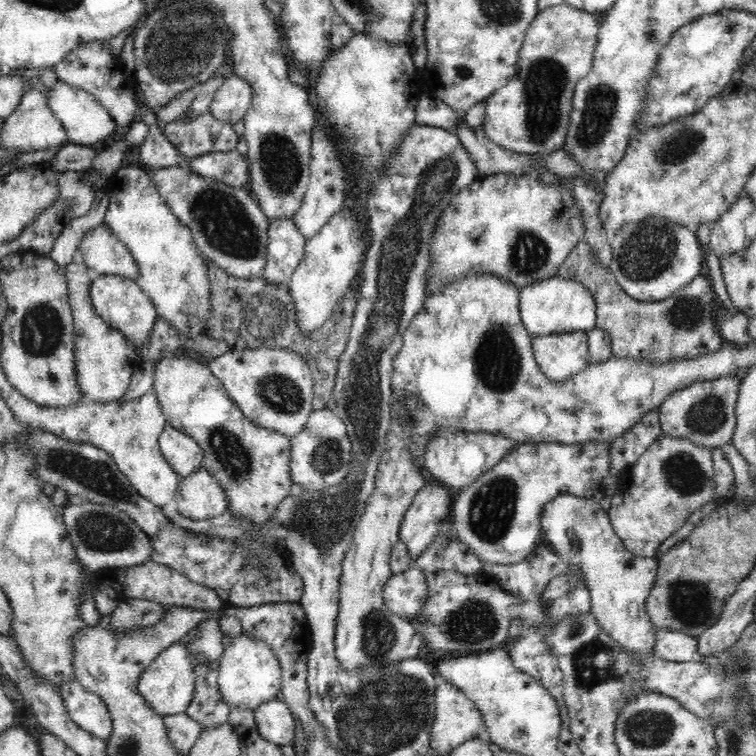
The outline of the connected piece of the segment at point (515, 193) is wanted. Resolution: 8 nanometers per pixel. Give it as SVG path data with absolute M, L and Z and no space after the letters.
M527 174L481 175L452 198L450 206L442 212L429 246L430 270L425 274L427 296L442 292L450 282L466 274L496 274L498 278L513 282L520 289L554 277L574 246L582 239L586 240L584 216L588 214L576 205L575 189L566 191L561 186L542 184Z

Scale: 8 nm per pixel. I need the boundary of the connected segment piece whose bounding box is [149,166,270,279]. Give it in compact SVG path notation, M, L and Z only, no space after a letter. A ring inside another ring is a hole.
M179 166L151 169L149 175L156 190L162 195L162 201L170 208L176 219L191 231L205 263L216 264L234 278L261 278L266 266L270 222L258 202L252 200L248 190L242 186L238 188L202 177L188 168ZM174 182L188 184L188 196L178 198L174 192Z

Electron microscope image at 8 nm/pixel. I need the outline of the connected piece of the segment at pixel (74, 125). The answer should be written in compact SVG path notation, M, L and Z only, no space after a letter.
M55 80L47 92L47 103L52 112L60 119L67 134L67 143L94 146L110 138L116 132L116 121L96 97L85 90Z

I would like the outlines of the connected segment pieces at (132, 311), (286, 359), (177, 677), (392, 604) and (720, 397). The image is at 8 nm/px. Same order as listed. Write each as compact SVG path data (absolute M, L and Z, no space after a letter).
M100 275L91 282L89 295L96 314L106 324L120 331L136 346L147 345L157 318L156 307L145 292L136 284L135 279L118 275Z
M251 347L246 350L231 349L222 356L211 358L208 362L213 375L224 385L227 393L248 420L256 426L285 434L292 438L304 430L310 413L313 411L314 381L306 361L293 350L281 348Z
M179 642L166 647L166 650L146 667L140 679L138 693L142 694L142 699L148 703L148 707L162 718L185 713L197 692L196 673L193 662L189 659L189 650L185 644Z
M412 565L403 573L390 575L383 588L383 599L386 608L389 608L394 614L401 616L403 619L417 619L419 612L423 609L425 598L428 594L428 583L420 567Z
M735 374L722 378L696 381L675 390L663 401L659 409L662 435L685 438L706 448L718 448L731 442L736 428L736 403L740 379Z

